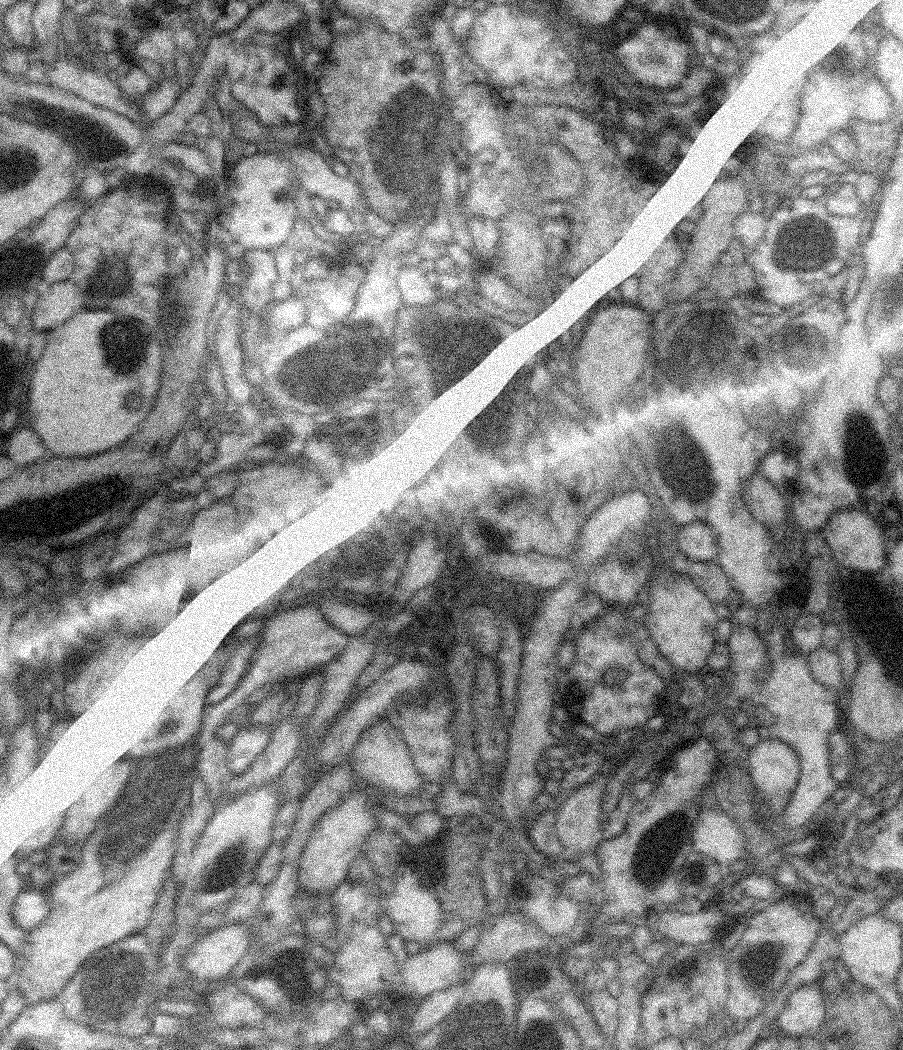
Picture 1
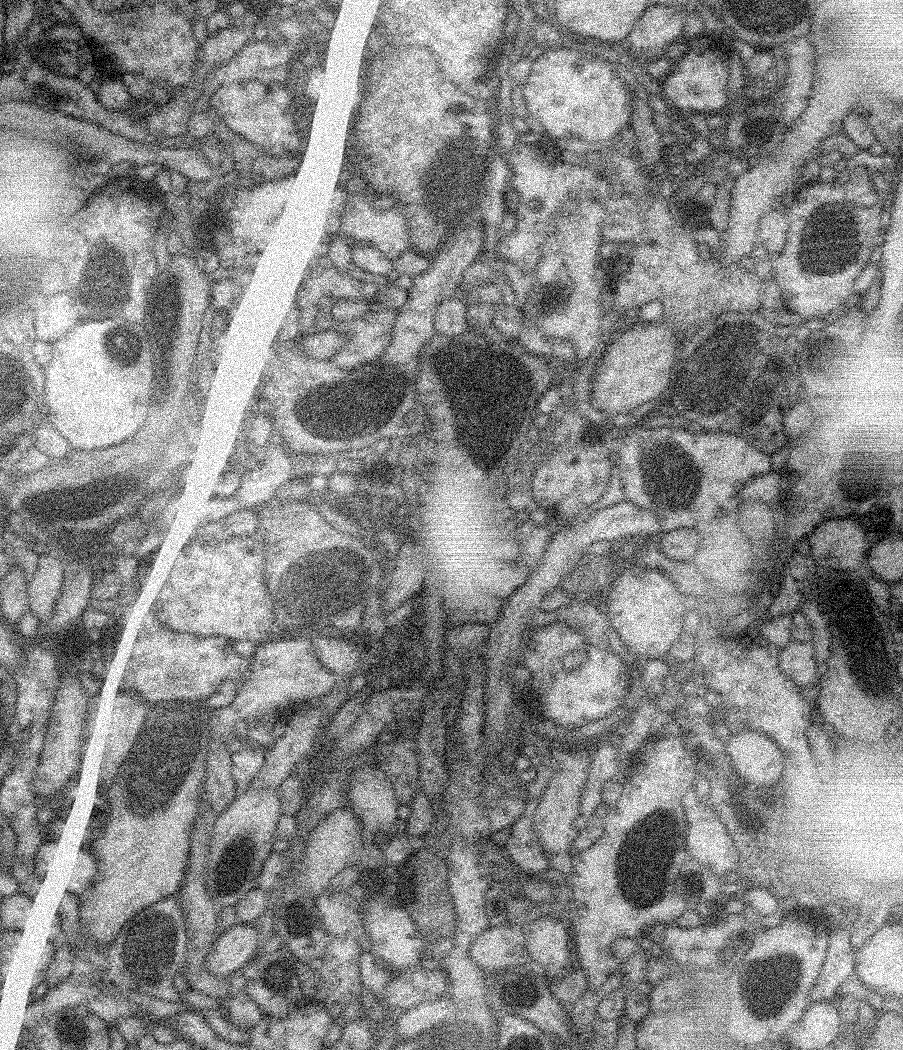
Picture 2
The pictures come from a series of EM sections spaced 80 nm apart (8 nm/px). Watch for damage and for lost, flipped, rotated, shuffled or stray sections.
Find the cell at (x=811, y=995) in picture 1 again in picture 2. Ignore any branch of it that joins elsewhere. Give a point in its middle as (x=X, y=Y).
(x=820, y=1026)

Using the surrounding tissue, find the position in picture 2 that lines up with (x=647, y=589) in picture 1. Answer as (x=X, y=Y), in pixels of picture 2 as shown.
(x=615, y=584)

